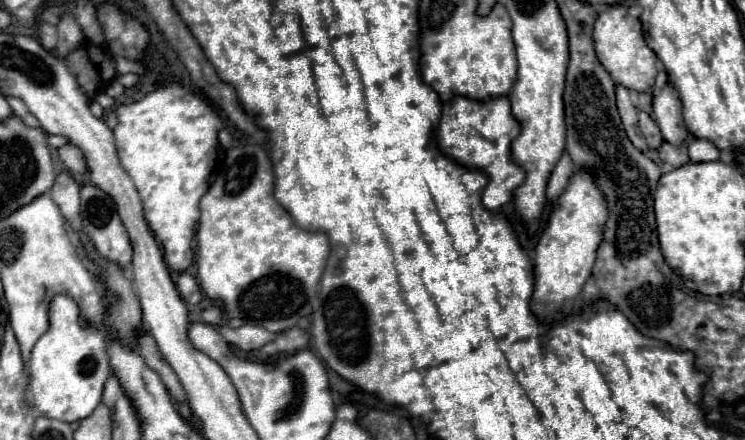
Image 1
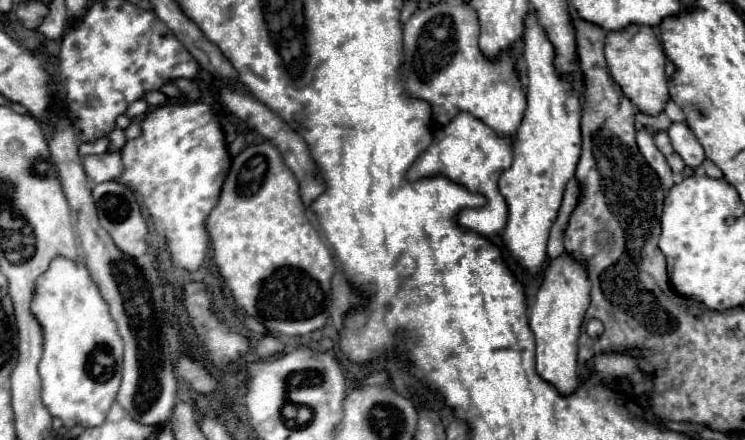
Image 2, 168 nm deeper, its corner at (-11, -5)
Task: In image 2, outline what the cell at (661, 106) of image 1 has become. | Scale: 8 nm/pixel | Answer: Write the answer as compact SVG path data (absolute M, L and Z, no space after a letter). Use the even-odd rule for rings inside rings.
M685 122L673 124L673 126L669 128L669 138L671 138L671 144L673 144L675 152L683 158L683 162L685 162L689 168L697 170L697 168L703 164L703 160L705 160L703 146L695 140L693 132L689 130L689 126L687 126Z

